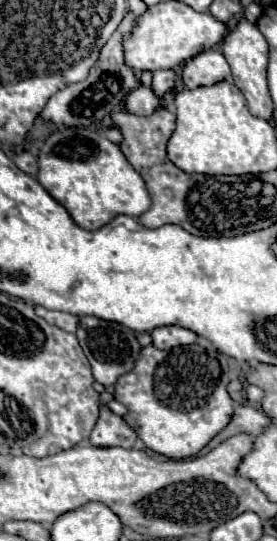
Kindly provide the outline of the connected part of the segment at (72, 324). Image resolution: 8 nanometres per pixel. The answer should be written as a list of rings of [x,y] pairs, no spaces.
[[[35,307],[35,311],[37,311],[37,315],[43,317],[47,323],[51,323],[51,325],[55,325],[55,327],[67,331],[67,333],[75,333],[75,329],[77,329],[79,317],[75,317],[75,315],[71,315],[71,313],[49,311],[49,309],[45,309],[45,307]]]

